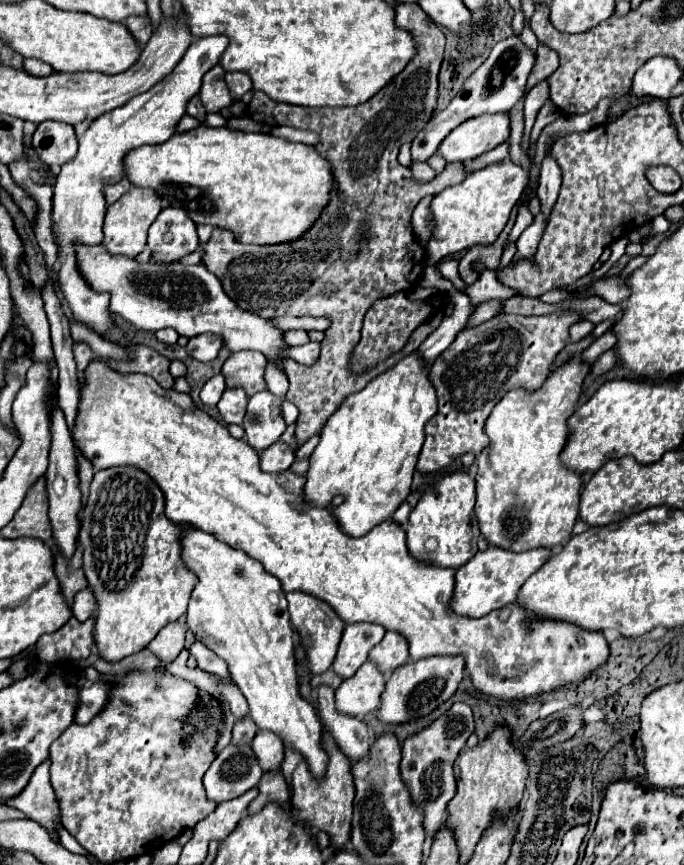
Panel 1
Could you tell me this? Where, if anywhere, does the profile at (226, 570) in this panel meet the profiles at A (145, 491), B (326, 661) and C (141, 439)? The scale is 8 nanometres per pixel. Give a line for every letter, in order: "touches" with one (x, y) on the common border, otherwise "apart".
A: touches (186, 567)
B: touches (289, 616)
C: touches (240, 550)

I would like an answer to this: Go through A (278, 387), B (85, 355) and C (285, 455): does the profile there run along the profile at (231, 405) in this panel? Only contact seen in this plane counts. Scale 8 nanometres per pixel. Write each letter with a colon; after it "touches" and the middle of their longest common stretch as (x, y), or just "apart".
A: apart
B: apart
C: apart

